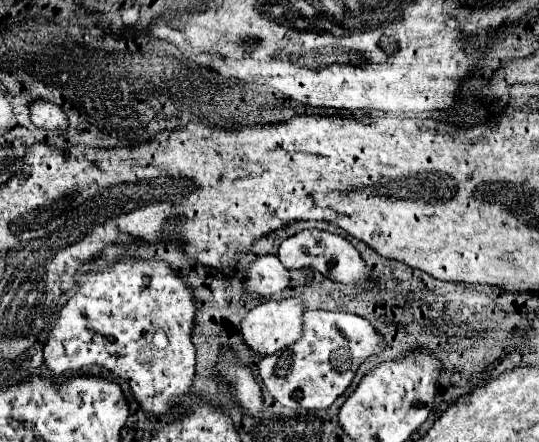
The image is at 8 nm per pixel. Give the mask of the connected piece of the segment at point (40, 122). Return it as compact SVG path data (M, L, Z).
M45 100L31 102L29 118L41 130L49 130L49 132L57 132L57 134L67 134L69 132L67 114L63 112L63 108L59 108L53 102L45 102Z

